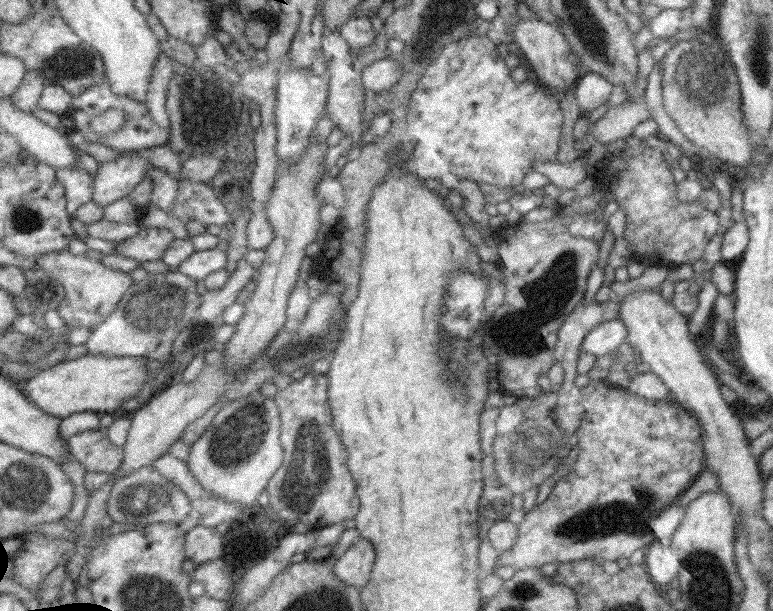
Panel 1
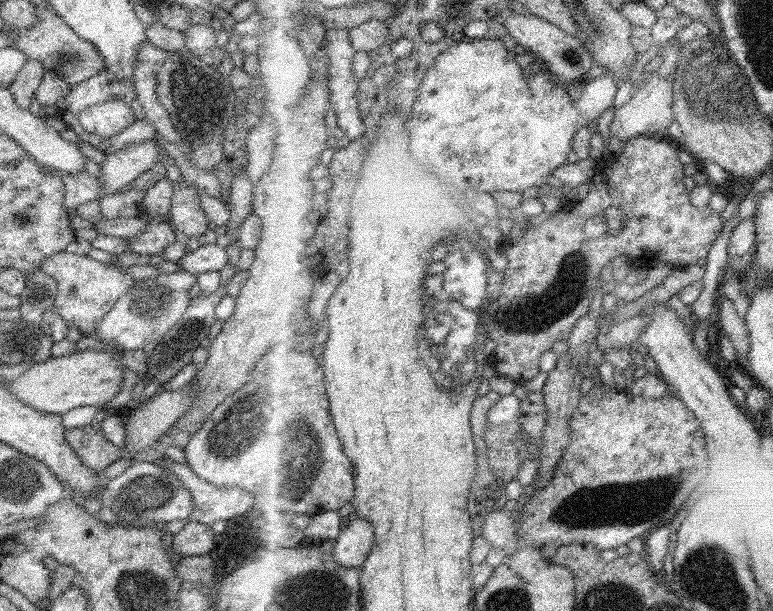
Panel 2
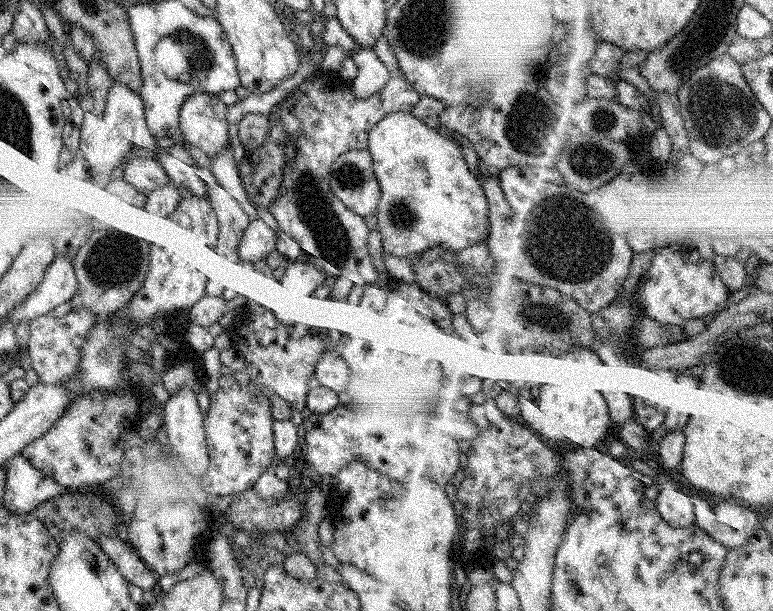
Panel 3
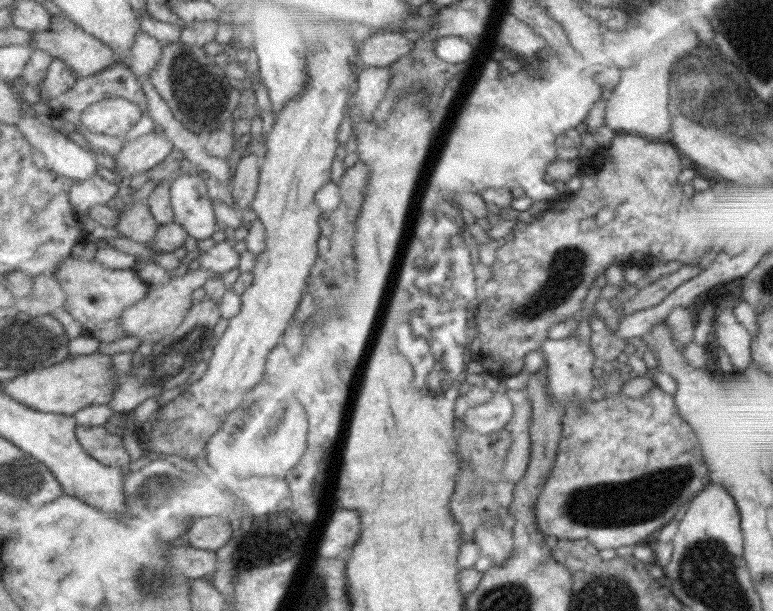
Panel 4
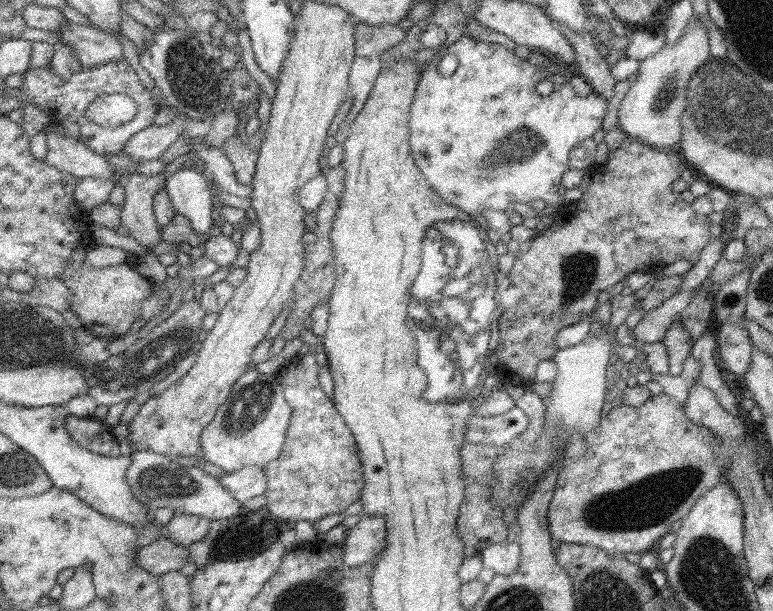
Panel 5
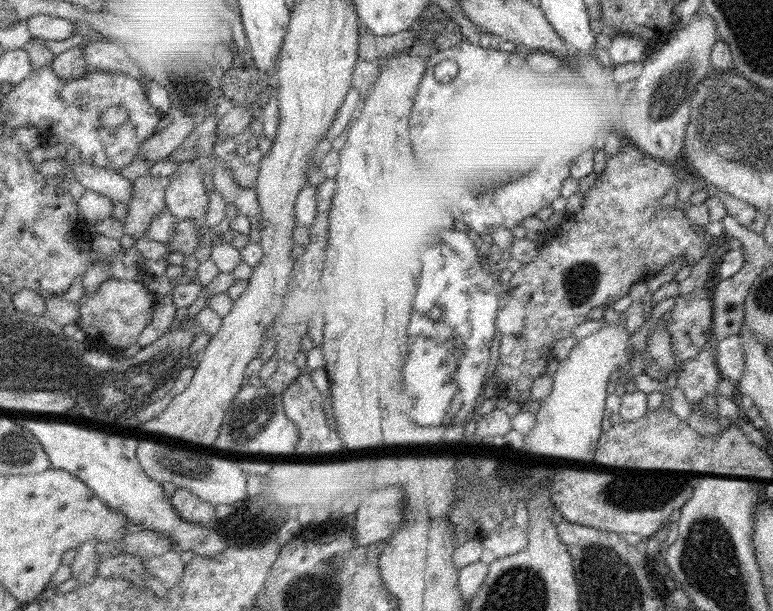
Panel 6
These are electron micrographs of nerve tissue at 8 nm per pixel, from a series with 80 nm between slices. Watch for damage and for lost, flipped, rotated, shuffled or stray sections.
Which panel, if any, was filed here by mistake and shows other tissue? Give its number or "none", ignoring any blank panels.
3

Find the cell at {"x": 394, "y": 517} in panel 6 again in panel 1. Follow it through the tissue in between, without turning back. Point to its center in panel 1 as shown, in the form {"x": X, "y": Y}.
{"x": 354, "y": 568}

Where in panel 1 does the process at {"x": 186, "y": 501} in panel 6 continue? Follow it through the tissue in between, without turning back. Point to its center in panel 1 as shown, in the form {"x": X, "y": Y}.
{"x": 202, "y": 544}

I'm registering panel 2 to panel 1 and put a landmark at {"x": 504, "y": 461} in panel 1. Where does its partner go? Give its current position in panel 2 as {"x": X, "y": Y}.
{"x": 497, "y": 446}

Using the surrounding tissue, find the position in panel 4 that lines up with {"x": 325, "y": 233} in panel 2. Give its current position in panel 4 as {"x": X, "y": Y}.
{"x": 337, "y": 247}

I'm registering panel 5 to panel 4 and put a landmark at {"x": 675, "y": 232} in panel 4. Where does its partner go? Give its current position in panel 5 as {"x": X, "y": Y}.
{"x": 676, "y": 237}

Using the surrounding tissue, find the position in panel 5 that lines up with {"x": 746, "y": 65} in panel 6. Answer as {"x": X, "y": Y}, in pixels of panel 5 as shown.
{"x": 746, "y": 61}

